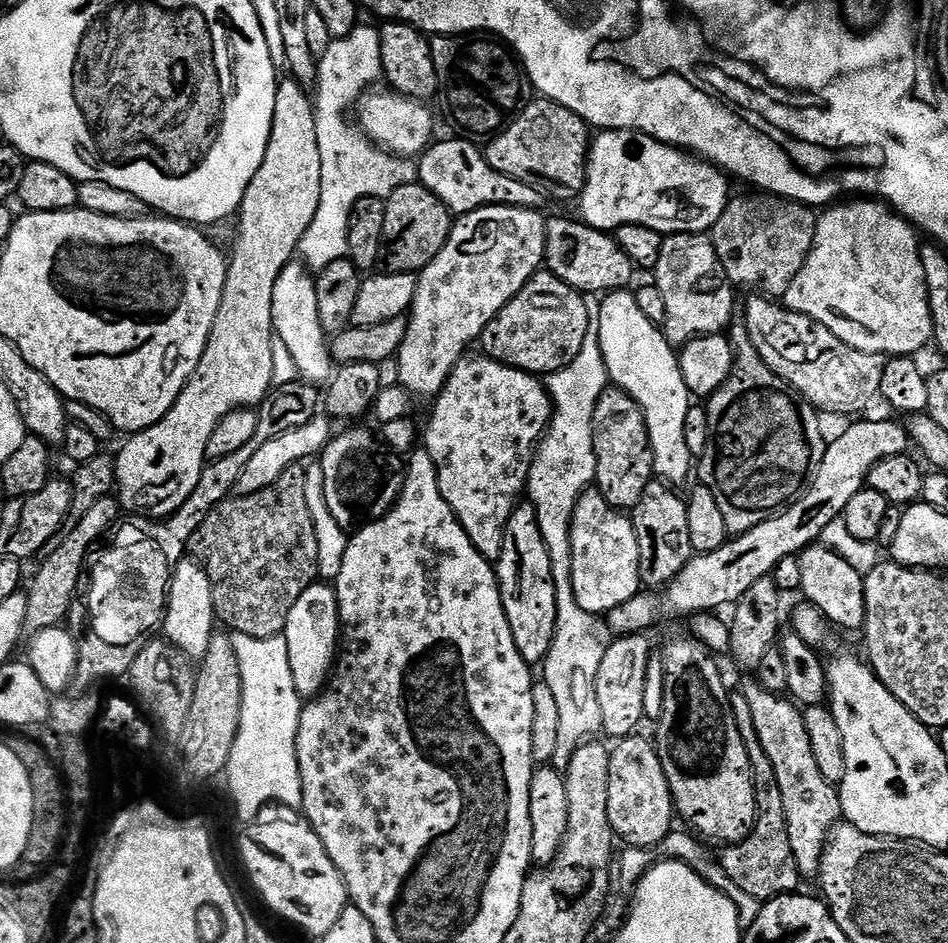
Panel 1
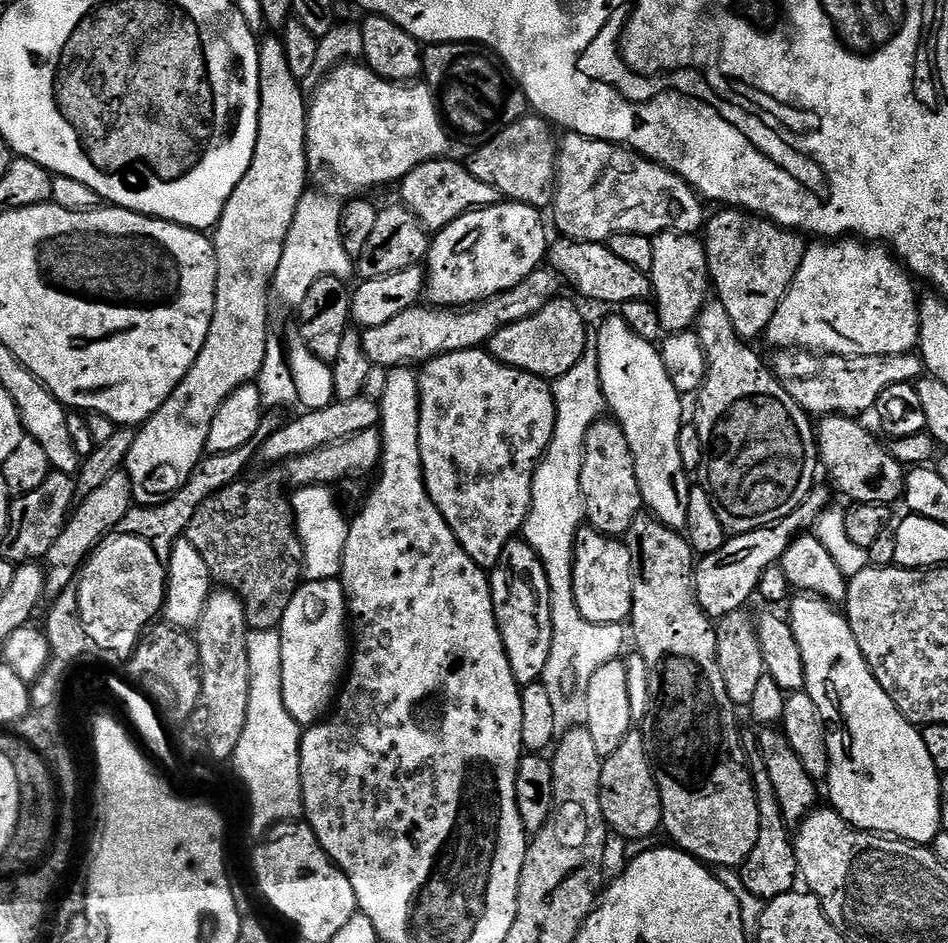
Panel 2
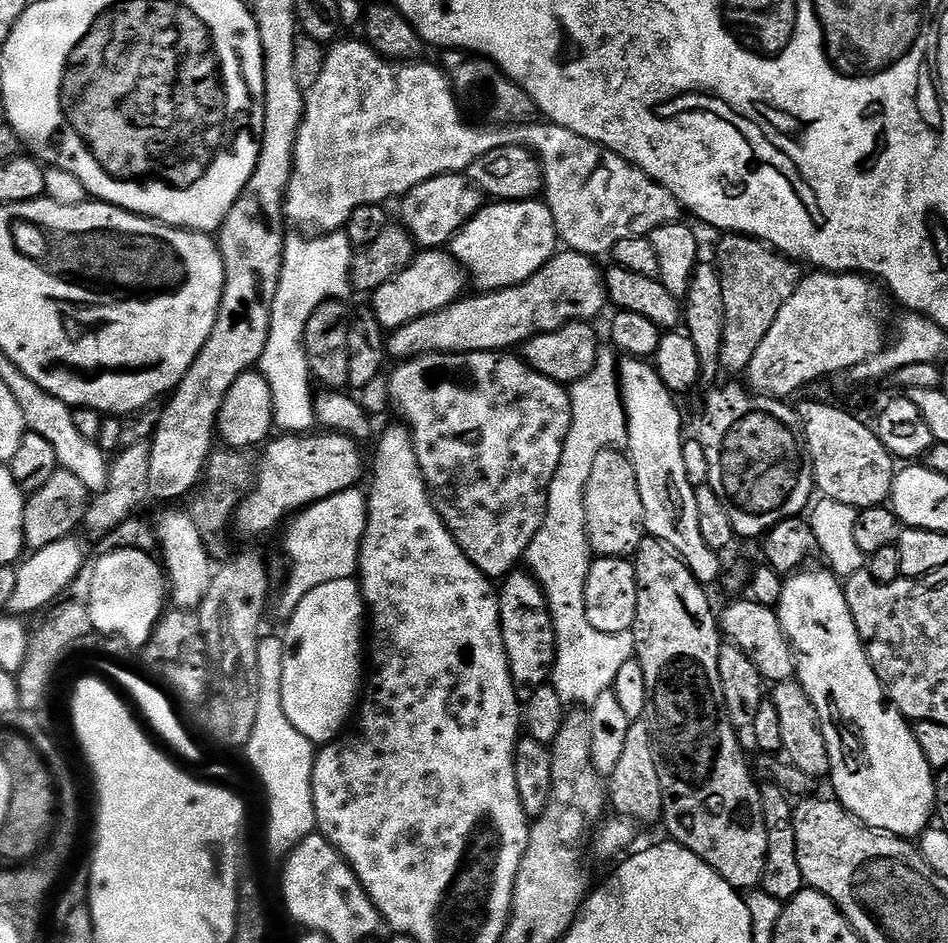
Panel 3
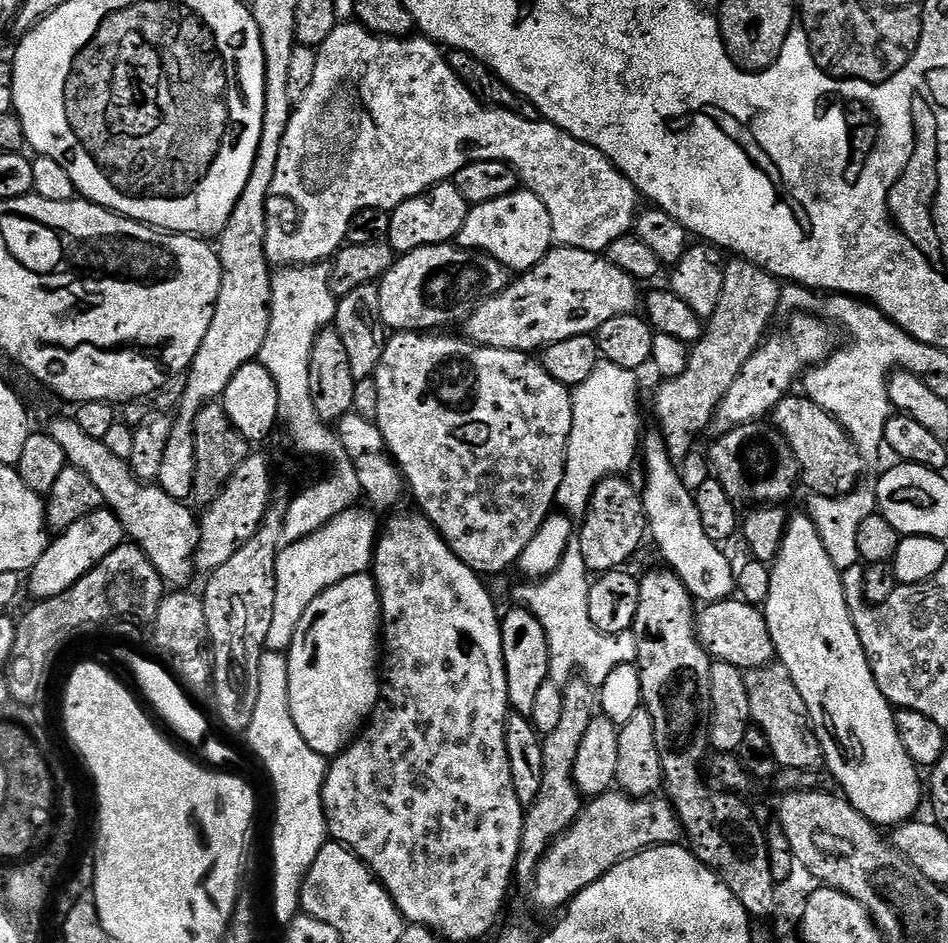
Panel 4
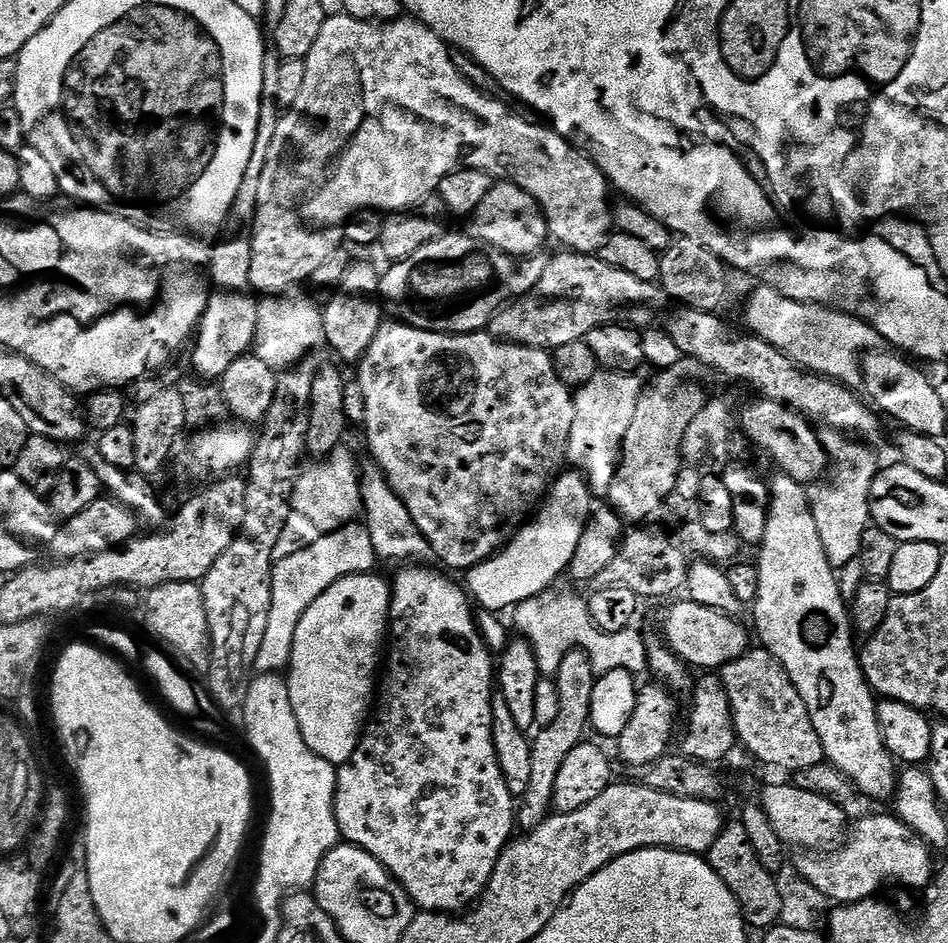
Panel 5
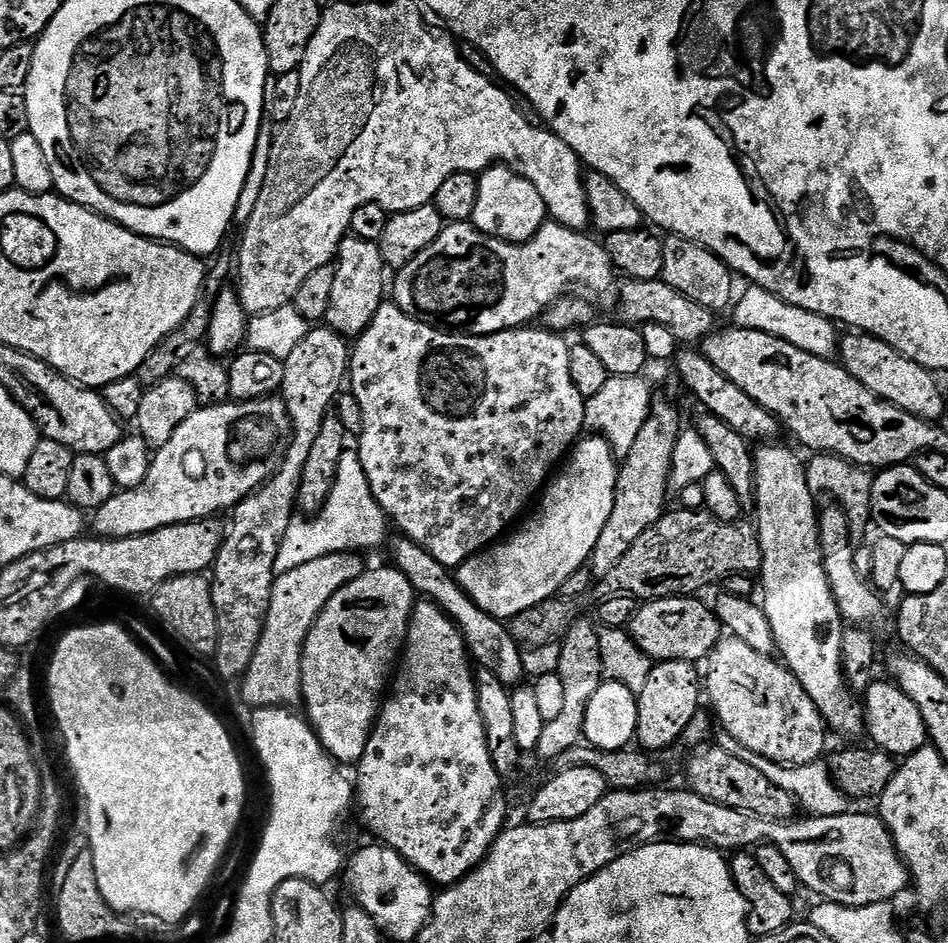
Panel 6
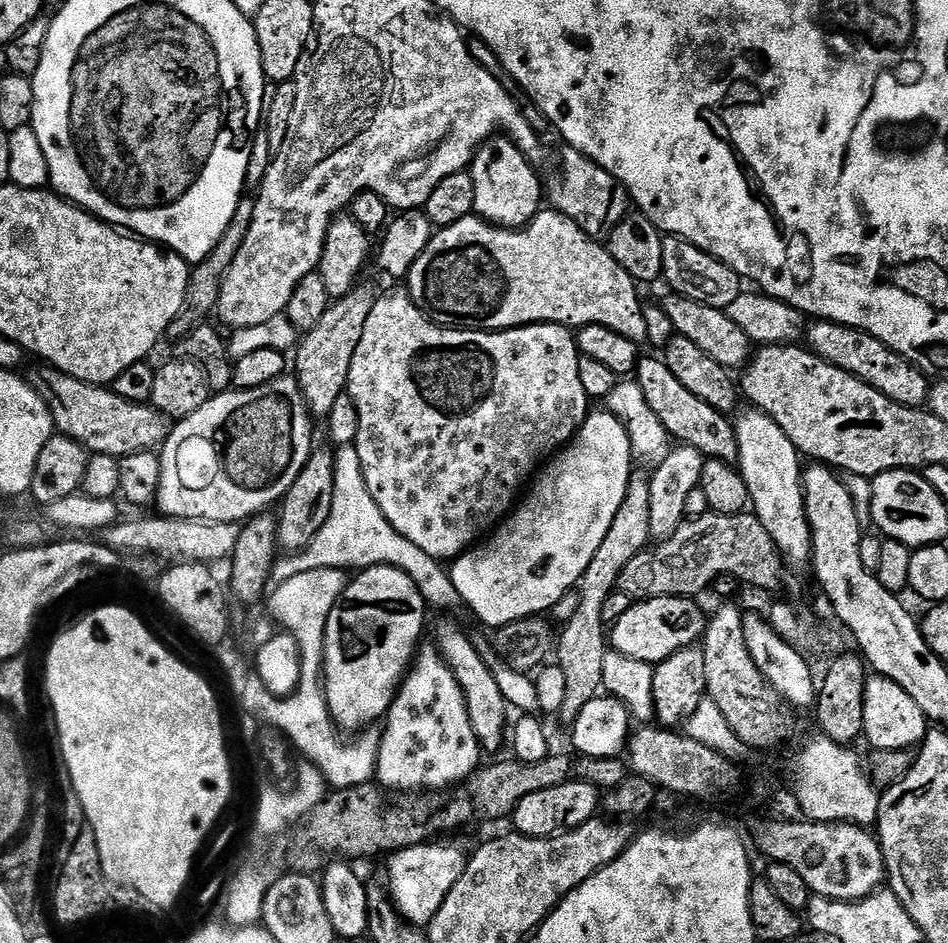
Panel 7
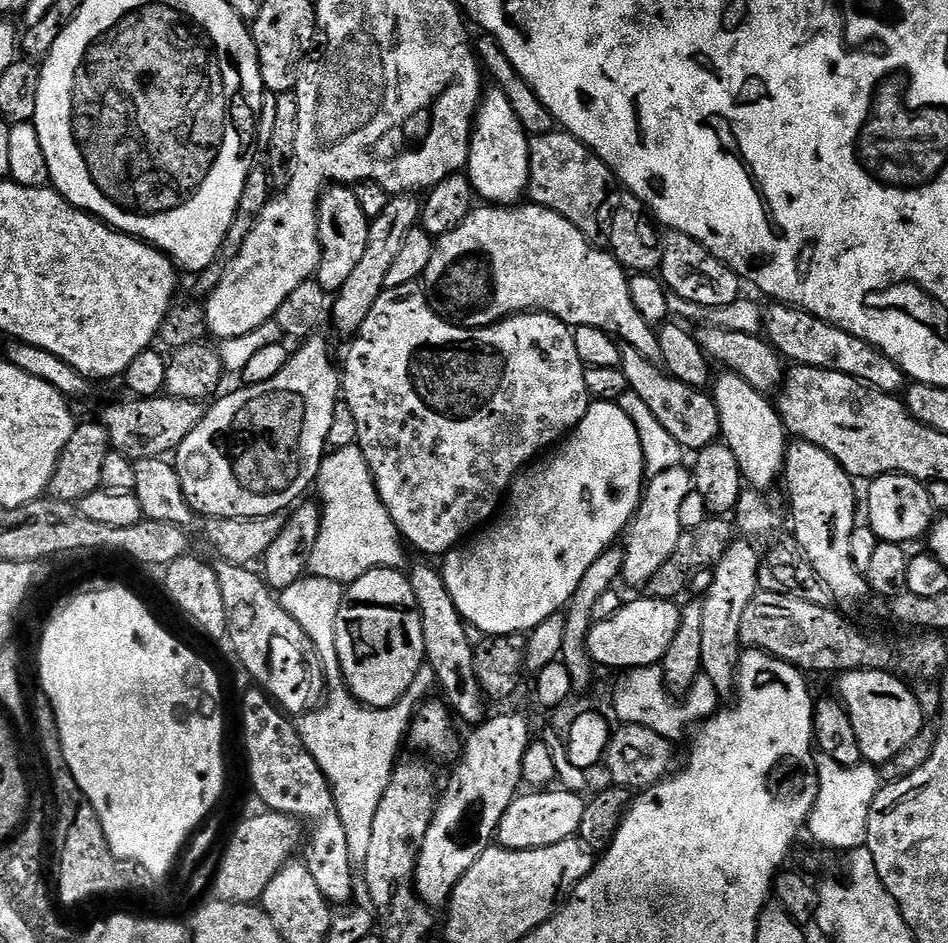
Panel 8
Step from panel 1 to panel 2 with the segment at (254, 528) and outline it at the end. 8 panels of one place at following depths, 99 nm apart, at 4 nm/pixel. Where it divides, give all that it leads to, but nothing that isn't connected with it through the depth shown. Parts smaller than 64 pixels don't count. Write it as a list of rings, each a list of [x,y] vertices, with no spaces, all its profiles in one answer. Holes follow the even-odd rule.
[[[264,470],[261,476],[256,476],[253,480],[248,478],[241,478],[236,483],[226,486],[224,489],[214,493],[212,497],[203,502],[197,513],[194,514],[193,520],[188,526],[186,538],[194,546],[194,550],[198,550],[198,554],[202,554],[202,562],[206,562],[206,566],[210,570],[213,581],[221,589],[233,592],[241,602],[244,603],[244,613],[248,619],[248,627],[251,631],[257,632],[258,630],[270,630],[271,628],[279,629],[282,618],[286,614],[286,606],[290,606],[290,598],[294,598],[294,594],[299,590],[302,577],[305,575],[305,560],[303,543],[299,538],[299,534],[296,532],[296,520],[293,516],[292,505],[289,497],[285,494],[284,497],[284,486],[286,487],[286,480],[283,475],[280,476],[279,471],[276,470]]]

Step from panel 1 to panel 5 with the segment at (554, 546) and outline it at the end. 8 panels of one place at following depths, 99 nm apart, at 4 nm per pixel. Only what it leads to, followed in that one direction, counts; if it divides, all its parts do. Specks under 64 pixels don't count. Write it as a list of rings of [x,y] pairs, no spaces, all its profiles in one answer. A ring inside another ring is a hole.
[[[601,370],[594,378],[590,378],[590,382],[586,382],[586,386],[575,389],[574,426],[570,430],[567,463],[573,469],[583,472],[589,485],[597,493],[607,493],[610,482],[616,474],[616,468],[620,465],[620,451],[626,438],[626,430],[630,430],[630,422],[634,418],[634,406],[638,406],[640,397],[642,380],[638,377],[639,375],[631,372]],[[559,588],[540,592],[534,598],[526,598],[514,609],[516,628],[520,631],[517,633],[531,642],[532,648],[538,653],[541,677],[555,677],[562,666],[562,658],[566,658],[566,654],[570,654],[570,650],[575,648],[581,648],[588,655],[592,667],[600,674],[623,668],[633,674],[649,671],[645,637],[640,637],[636,630],[602,631],[590,614],[587,599],[568,588]]]

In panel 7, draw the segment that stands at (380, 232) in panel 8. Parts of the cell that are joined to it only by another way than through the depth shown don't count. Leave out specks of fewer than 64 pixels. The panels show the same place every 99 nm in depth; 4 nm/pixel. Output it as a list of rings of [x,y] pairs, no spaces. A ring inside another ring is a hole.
[[[357,283],[345,296],[332,303],[326,314],[322,314],[318,326],[303,333],[295,349],[294,375],[313,417],[326,418],[338,397],[345,395],[350,362],[354,358],[354,350],[358,350],[358,342],[362,342],[362,329],[366,327],[366,318],[370,318],[370,310],[374,310],[374,302],[378,295],[377,289],[374,290],[364,283]]]

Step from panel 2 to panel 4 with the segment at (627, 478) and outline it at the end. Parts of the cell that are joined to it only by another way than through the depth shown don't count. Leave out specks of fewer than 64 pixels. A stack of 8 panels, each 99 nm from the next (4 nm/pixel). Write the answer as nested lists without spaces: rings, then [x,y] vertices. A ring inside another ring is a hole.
[[[620,474],[610,475],[594,490],[582,523],[584,525],[578,528],[578,543],[589,573],[603,574],[623,569],[627,565],[624,563],[639,550],[644,536],[646,540],[648,515],[644,512],[644,497]]]

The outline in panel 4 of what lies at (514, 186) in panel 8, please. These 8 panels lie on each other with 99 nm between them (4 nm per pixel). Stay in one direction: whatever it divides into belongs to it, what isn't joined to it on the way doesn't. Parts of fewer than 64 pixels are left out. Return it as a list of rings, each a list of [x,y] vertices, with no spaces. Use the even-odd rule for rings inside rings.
[[[517,190],[502,198],[475,205],[462,226],[458,244],[461,248],[492,256],[509,273],[523,274],[542,262],[544,255],[554,247],[550,214],[533,192]]]

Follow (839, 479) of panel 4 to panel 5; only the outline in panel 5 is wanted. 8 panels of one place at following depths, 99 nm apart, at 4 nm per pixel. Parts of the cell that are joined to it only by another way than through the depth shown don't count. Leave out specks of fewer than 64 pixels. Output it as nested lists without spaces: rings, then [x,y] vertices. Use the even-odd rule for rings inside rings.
[[[763,398],[752,400],[738,412],[738,428],[752,444],[757,444],[774,463],[779,471],[794,478],[799,484],[810,485],[825,479],[830,468],[825,441],[815,432],[813,421],[801,412],[795,412],[782,402]]]

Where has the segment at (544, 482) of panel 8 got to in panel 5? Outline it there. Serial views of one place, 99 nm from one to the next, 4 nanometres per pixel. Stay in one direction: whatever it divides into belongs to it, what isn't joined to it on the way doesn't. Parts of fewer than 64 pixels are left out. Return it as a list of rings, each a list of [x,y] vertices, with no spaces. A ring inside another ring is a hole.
[[[568,470],[557,476],[546,499],[524,527],[495,556],[467,569],[466,588],[471,599],[483,611],[500,614],[503,608],[515,609],[526,598],[549,591],[555,580],[569,571],[574,550],[578,550],[588,517],[594,511],[592,496],[593,489],[583,472]]]

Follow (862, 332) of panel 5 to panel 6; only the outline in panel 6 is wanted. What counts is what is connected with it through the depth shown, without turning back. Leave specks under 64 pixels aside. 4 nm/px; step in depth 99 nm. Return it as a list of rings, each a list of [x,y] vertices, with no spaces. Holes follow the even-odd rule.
[[[755,286],[745,287],[745,292],[739,293],[734,307],[731,309],[735,327],[746,330],[762,330],[774,338],[782,338],[790,342],[790,346],[798,346],[798,350],[806,350],[806,354],[832,358],[838,352],[837,325],[822,314],[814,314],[810,310],[802,310],[802,306],[794,306],[774,294],[770,290]]]

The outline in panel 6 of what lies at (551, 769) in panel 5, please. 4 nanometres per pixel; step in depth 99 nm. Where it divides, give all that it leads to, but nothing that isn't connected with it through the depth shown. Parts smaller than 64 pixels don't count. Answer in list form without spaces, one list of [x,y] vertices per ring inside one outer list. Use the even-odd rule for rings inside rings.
[[[587,618],[575,620],[567,634],[559,641],[560,657],[556,672],[562,678],[563,709],[558,713],[558,718],[554,718],[554,722],[544,725],[542,738],[538,738],[535,750],[537,757],[541,756],[548,762],[554,762],[559,756],[566,754],[566,750],[581,743],[584,735],[583,719],[586,718],[587,707],[594,697],[594,692],[605,679],[600,635],[597,625],[593,624]]]

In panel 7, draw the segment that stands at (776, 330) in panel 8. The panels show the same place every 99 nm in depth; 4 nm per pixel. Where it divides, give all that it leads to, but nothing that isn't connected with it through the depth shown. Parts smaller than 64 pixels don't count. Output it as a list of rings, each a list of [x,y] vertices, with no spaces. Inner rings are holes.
[[[816,320],[809,323],[806,328],[806,336],[808,332],[807,347],[818,358],[822,358],[826,362],[830,362],[834,366],[838,366],[842,370],[846,370],[851,376],[856,376],[862,382],[866,382],[870,386],[874,386],[874,390],[878,390],[882,394],[886,394],[886,398],[890,398],[894,402],[898,402],[907,408],[920,408],[928,403],[928,390],[930,387],[929,377],[925,376],[923,370],[915,368],[905,356],[899,356],[894,350],[890,350],[878,338],[874,338],[870,334],[866,334],[857,328],[848,328],[845,324],[835,324],[832,320]]]

